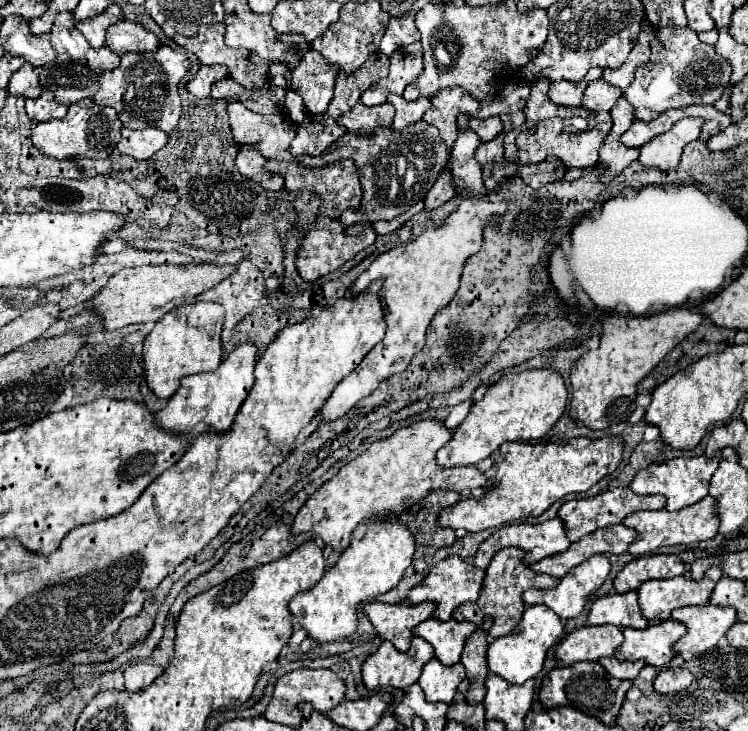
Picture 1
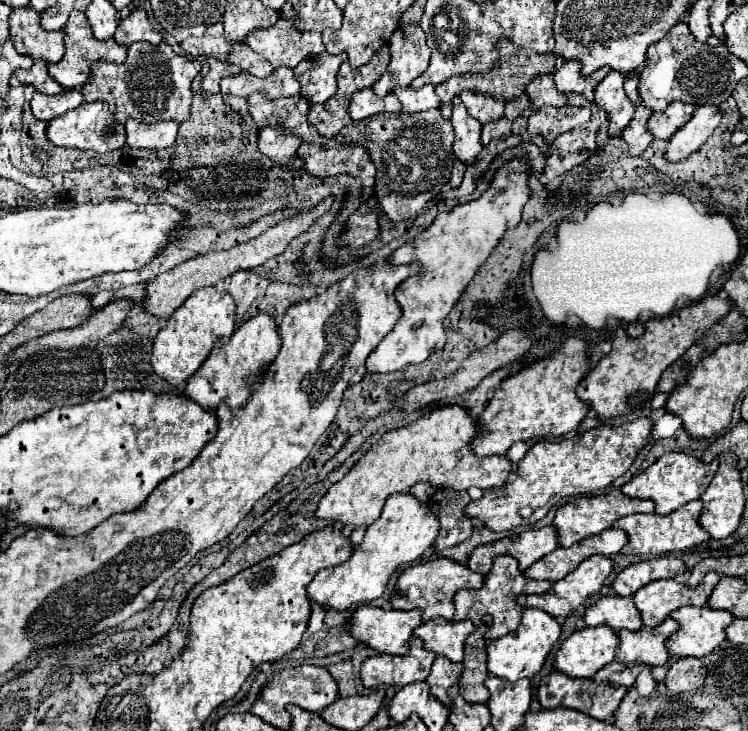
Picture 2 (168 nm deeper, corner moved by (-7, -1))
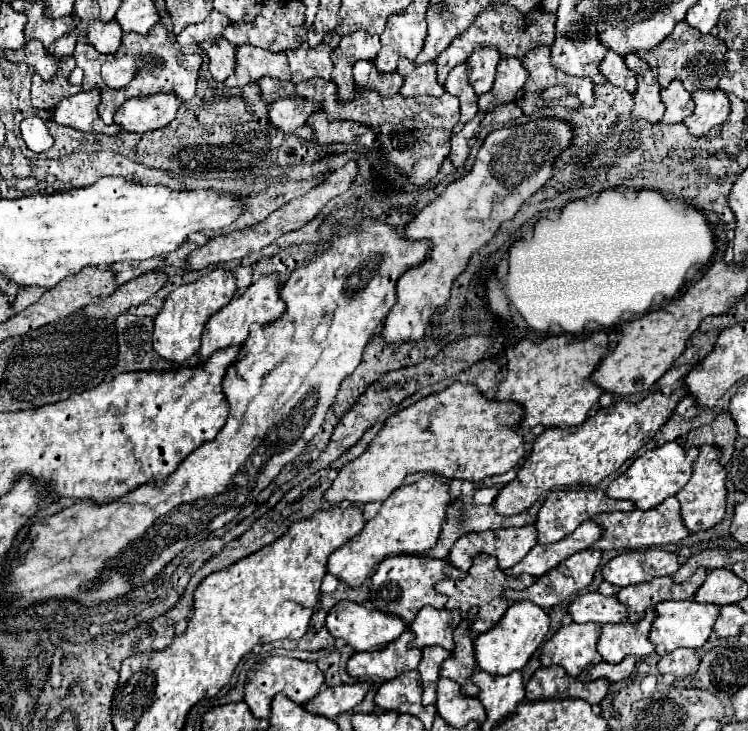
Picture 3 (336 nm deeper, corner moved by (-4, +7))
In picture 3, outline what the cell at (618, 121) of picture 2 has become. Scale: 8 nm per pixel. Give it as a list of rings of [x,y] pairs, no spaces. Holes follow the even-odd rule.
[[[611,50],[603,58],[599,72],[607,78],[607,82],[611,82],[611,84],[615,84],[615,86],[619,86],[619,88],[623,88],[623,90],[627,90],[631,94],[637,88],[635,74],[625,66],[623,58],[621,56],[615,56],[615,52],[611,52]]]

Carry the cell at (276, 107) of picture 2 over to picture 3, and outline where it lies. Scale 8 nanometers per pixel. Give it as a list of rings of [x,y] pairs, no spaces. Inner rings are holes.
[[[265,76],[257,84],[261,90],[261,98],[267,104],[281,100],[283,96],[307,96],[307,100],[319,100],[319,106],[329,120],[347,118],[373,128],[379,140],[379,148],[385,156],[385,162],[391,166],[397,166],[401,174],[407,176],[415,188],[427,186],[437,176],[443,160],[449,154],[451,130],[459,120],[459,100],[455,100],[455,96],[451,96],[449,92],[445,92],[439,98],[435,96],[403,98],[401,94],[393,98],[381,98],[377,92],[357,92],[349,104],[341,104],[337,102],[335,84],[325,80],[311,78],[299,84],[287,84]]]

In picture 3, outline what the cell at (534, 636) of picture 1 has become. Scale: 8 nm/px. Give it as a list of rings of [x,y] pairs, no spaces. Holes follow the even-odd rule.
[[[513,602],[495,628],[475,638],[477,666],[495,676],[497,674],[507,676],[513,670],[521,670],[529,662],[531,654],[541,646],[547,632],[549,632],[549,616],[545,614],[543,608],[531,602]]]

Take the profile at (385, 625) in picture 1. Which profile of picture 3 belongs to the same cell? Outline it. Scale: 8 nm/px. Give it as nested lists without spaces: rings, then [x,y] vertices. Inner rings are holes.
[[[341,600],[337,602],[327,620],[325,620],[329,632],[335,636],[335,638],[341,638],[345,640],[349,646],[353,646],[357,652],[373,652],[373,650],[379,650],[379,648],[385,648],[387,644],[391,644],[393,640],[397,640],[397,636],[401,636],[407,628],[407,624],[403,620],[399,620],[399,616],[391,616],[391,614],[385,614],[385,612],[379,612],[379,610],[369,610],[357,602],[349,602],[349,600]]]

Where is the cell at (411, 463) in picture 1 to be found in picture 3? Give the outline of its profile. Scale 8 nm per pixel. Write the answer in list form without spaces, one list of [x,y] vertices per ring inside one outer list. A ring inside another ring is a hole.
[[[455,382],[449,388],[445,388],[443,392],[421,398],[413,406],[387,418],[385,426],[373,438],[367,452],[363,452],[363,456],[359,456],[351,462],[347,462],[339,470],[337,478],[333,480],[331,488],[323,494],[323,498],[331,504],[349,500],[351,504],[357,504],[357,506],[363,506],[367,502],[383,502],[395,488],[399,488],[403,484],[403,478],[413,472],[437,472],[445,478],[461,478],[461,480],[469,480],[469,482],[481,482],[487,476],[503,474],[503,472],[515,468],[521,462],[521,458],[525,456],[523,436],[517,432],[521,416],[523,416],[523,410],[519,408],[519,404],[487,400],[481,396],[477,386]]]

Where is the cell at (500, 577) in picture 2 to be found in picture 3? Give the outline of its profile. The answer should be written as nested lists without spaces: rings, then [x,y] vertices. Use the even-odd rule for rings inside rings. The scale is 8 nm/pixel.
[[[479,554],[479,556],[473,558],[473,566],[469,568],[467,578],[463,578],[463,580],[443,580],[443,582],[437,584],[437,592],[443,592],[449,598],[447,604],[445,604],[445,608],[455,608],[465,618],[467,618],[469,610],[473,606],[477,606],[479,608],[479,614],[477,614],[477,620],[471,622],[471,630],[481,634],[481,632],[489,630],[491,626],[495,626],[503,618],[505,610],[509,608],[507,598],[503,598],[505,582],[507,582],[507,574],[497,568],[497,560],[493,556]]]

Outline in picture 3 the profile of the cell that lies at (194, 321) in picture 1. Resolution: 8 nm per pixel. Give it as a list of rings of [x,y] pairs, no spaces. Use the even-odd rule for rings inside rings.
[[[211,270],[209,274],[201,276],[197,282],[179,286],[169,294],[165,300],[161,312],[155,318],[155,330],[153,330],[153,348],[155,352],[175,364],[183,364],[189,360],[201,344],[201,332],[207,324],[207,320],[219,312],[219,308],[225,308],[233,294],[235,294],[235,276],[231,270]]]

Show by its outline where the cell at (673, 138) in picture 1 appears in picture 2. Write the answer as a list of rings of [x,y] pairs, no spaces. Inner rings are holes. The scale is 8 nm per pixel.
[[[698,106],[694,118],[686,122],[672,138],[666,148],[666,160],[678,162],[688,158],[694,150],[698,150],[710,134],[718,128],[722,120],[722,112],[716,106]]]

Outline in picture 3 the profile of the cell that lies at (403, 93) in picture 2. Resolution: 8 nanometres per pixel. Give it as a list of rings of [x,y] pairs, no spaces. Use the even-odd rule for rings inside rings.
[[[399,60],[397,72],[405,76],[401,96],[441,96],[445,92],[445,88],[437,84],[433,62],[417,66],[411,60]]]

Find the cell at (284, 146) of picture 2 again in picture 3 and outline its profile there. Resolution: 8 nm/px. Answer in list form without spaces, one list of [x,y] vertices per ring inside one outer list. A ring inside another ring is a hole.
[[[291,96],[273,102],[269,108],[269,118],[281,132],[291,132],[299,138],[311,140],[311,128],[307,128],[305,122],[317,108],[319,104],[305,102],[299,96]]]

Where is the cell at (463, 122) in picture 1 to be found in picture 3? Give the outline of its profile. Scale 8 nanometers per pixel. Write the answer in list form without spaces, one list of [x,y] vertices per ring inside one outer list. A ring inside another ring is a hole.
[[[477,48],[469,60],[469,84],[475,90],[477,96],[487,94],[493,88],[493,80],[495,80],[495,70],[499,64],[501,56],[495,48]]]

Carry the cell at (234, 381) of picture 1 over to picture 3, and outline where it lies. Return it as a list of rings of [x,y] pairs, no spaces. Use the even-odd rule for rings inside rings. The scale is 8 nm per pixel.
[[[275,274],[263,276],[257,282],[253,282],[239,298],[233,298],[227,308],[219,310],[215,316],[209,318],[205,324],[203,336],[201,336],[201,348],[199,348],[199,360],[205,362],[213,352],[229,348],[229,346],[241,346],[249,336],[249,324],[271,324],[283,316],[285,304],[279,298],[279,280]]]

